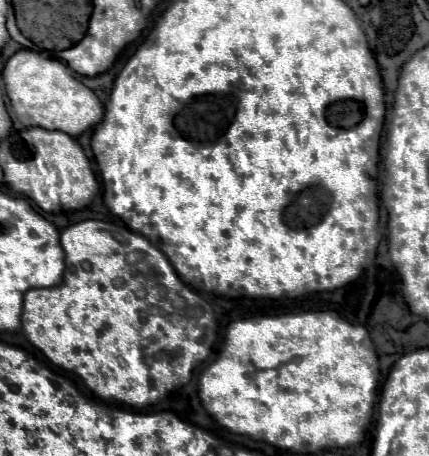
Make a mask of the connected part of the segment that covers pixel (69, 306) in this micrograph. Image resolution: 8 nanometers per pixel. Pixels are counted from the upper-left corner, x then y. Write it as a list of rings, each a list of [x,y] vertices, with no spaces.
[[[95,219],[63,229],[61,247],[67,265],[63,281],[47,289],[29,289],[23,297],[21,325],[27,339],[41,349],[53,365],[73,371],[105,401],[145,407],[163,399],[175,385],[181,387],[189,383],[193,369],[211,353],[217,339],[217,321],[211,305],[177,277],[167,257],[143,235],[129,229],[123,235],[113,229],[109,233],[107,225]]]

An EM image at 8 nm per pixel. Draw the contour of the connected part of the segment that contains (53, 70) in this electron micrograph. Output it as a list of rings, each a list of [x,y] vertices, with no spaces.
[[[19,49],[7,59],[3,67],[3,81],[13,113],[23,127],[57,129],[69,133],[71,137],[79,137],[103,119],[103,105],[97,95],[79,83],[59,59],[45,57],[31,49]]]

